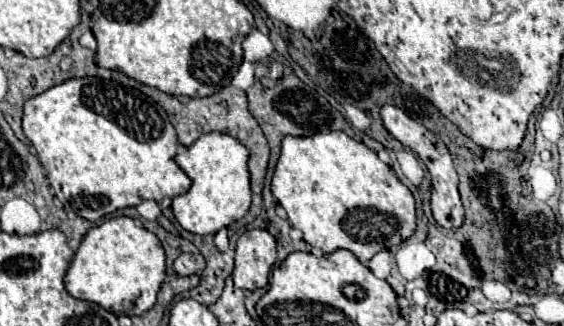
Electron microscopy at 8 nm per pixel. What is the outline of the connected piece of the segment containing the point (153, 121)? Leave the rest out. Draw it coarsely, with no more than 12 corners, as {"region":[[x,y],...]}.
{"region":[[76,78],[22,128],[66,210],[96,222],[190,188],[164,108]]}

